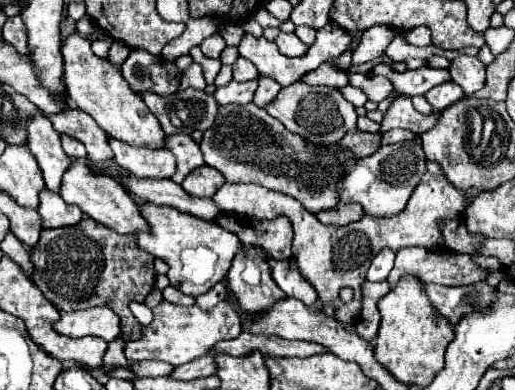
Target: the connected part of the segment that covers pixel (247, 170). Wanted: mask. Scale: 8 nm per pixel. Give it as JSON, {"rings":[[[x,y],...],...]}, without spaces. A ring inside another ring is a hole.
{"rings":[[[229,104],[219,108],[215,126],[203,134],[201,152],[205,156],[205,164],[217,168],[227,182],[253,182],[265,186],[299,200],[307,210],[317,214],[321,210],[333,208],[339,202],[337,184],[343,178],[345,168],[339,162],[337,152],[347,150],[355,160],[361,160],[379,148],[379,138],[381,134],[351,130],[343,136],[341,142],[323,148],[321,152],[311,152],[307,140],[291,134],[279,120],[267,114],[267,110],[257,108],[255,104]]]}

